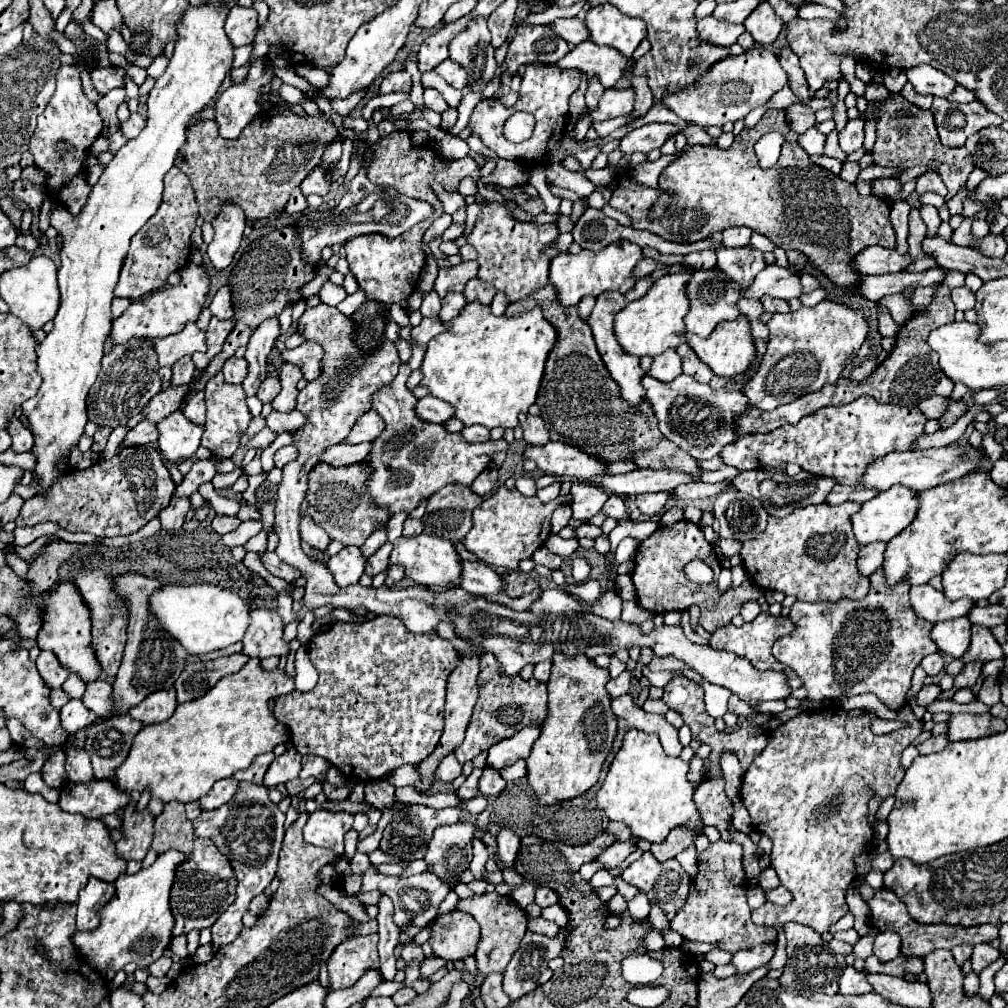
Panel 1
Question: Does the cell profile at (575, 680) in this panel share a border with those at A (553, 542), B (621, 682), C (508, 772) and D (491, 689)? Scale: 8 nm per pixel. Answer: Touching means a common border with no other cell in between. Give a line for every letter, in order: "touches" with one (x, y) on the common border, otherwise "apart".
A: apart
B: touches (607, 690)
C: touches (527, 767)
D: touches (547, 705)

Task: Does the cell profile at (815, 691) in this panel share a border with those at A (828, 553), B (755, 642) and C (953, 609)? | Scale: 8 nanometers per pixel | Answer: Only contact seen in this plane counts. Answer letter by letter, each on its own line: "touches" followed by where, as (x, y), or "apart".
A: touches (840, 599)
B: touches (780, 661)
C: touches (914, 611)

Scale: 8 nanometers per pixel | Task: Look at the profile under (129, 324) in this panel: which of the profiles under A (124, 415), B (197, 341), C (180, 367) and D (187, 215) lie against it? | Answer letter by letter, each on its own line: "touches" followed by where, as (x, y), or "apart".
A: touches (130, 339)
B: touches (175, 332)
C: apart
D: touches (148, 293)

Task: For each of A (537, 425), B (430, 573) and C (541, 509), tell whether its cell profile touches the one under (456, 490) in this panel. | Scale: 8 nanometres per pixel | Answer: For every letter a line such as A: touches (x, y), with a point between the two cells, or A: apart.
A: apart
B: touches (440, 536)
C: touches (472, 517)

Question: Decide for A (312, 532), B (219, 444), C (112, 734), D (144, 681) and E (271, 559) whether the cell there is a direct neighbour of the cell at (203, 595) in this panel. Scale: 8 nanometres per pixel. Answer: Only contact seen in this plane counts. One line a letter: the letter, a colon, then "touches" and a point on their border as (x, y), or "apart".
A: apart
B: apart
C: apart
D: touches (162, 626)
E: apart

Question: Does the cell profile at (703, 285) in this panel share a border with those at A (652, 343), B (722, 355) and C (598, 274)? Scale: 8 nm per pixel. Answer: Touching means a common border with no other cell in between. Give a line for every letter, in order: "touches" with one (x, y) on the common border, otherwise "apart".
A: touches (689, 302)
B: touches (713, 330)
C: apart

